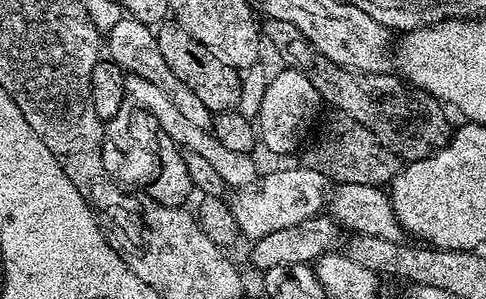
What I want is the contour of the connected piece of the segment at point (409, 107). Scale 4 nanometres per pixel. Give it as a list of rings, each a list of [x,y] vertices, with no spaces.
[[[264,18],[262,34],[267,45],[278,52],[285,67],[302,72],[302,76],[314,84],[321,103],[328,105],[329,102],[333,111],[354,116],[358,124],[370,128],[370,132],[374,132],[374,136],[378,136],[378,140],[402,160],[417,162],[419,158],[429,158],[452,137],[454,126],[444,115],[445,107],[425,90],[405,84],[399,77],[392,78],[391,73],[360,74],[357,70],[334,64],[322,56],[310,40],[303,38],[294,24],[286,24],[286,20]]]

